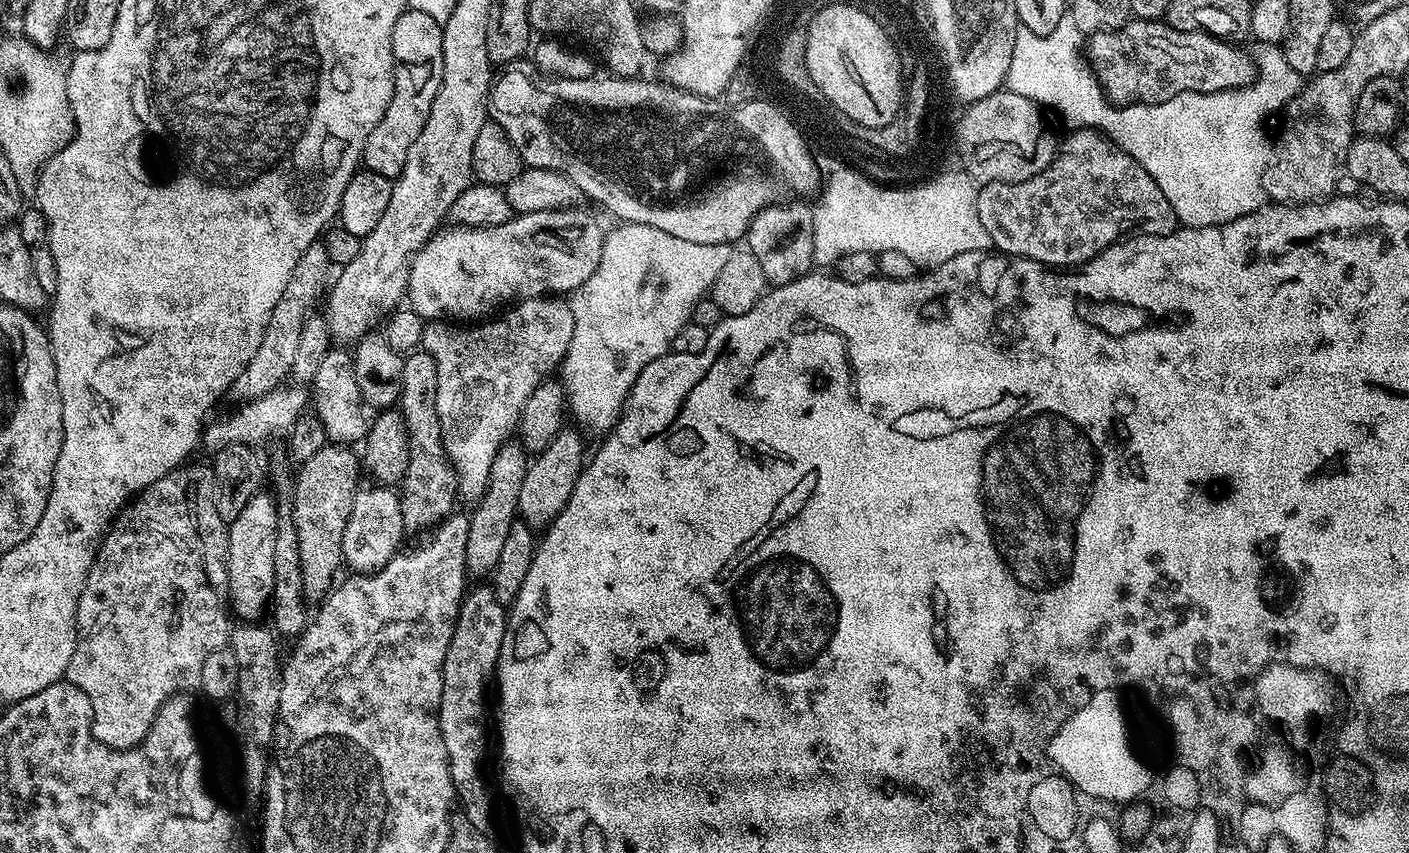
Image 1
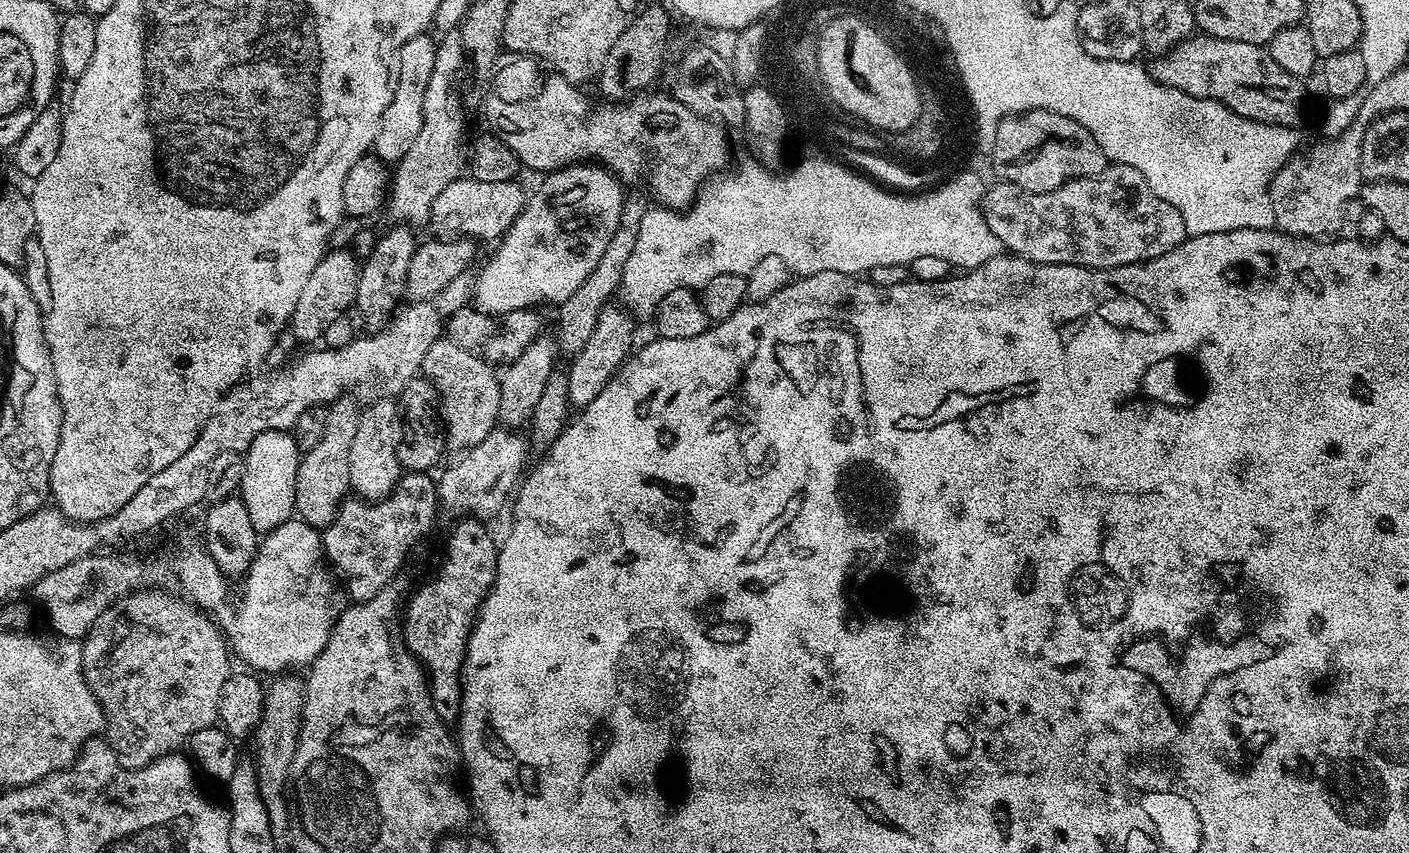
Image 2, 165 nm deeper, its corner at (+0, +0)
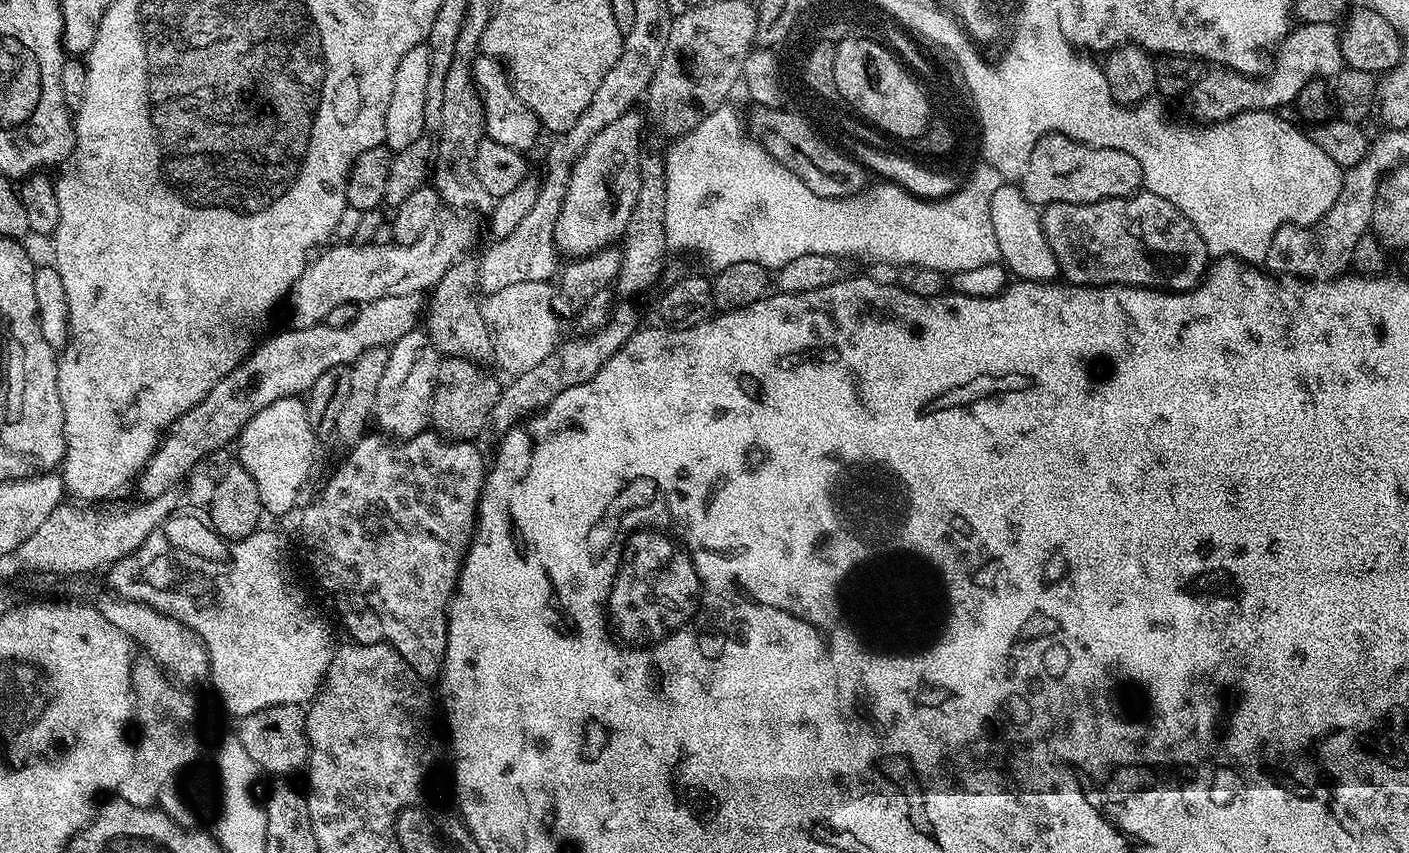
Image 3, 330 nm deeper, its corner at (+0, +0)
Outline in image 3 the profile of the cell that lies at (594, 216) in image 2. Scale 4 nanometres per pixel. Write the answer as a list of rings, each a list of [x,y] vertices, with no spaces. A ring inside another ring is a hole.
[[[633,110],[622,114],[622,118],[616,119],[615,122],[610,122],[610,126],[606,126],[606,130],[602,130],[598,134],[594,134],[594,138],[590,142],[590,146],[586,146],[584,153],[578,158],[578,162],[572,168],[572,173],[568,179],[568,189],[566,190],[566,198],[562,202],[562,210],[558,214],[558,222],[556,223],[556,229],[554,230],[554,238],[556,239],[557,249],[561,253],[564,252],[568,258],[577,258],[581,256],[588,256],[592,252],[598,251],[600,248],[607,248],[613,245],[616,241],[619,241],[623,237],[626,230],[626,222],[630,219],[630,212],[634,208],[635,202],[637,202],[638,188],[639,188],[639,154],[642,137],[645,135],[644,124],[646,120],[643,115],[639,116],[639,111]]]

